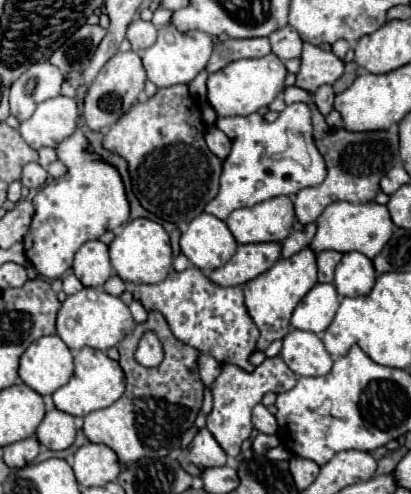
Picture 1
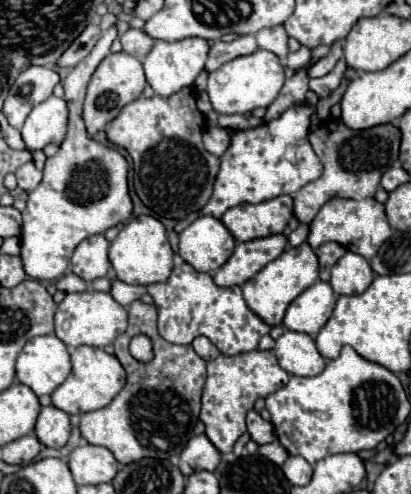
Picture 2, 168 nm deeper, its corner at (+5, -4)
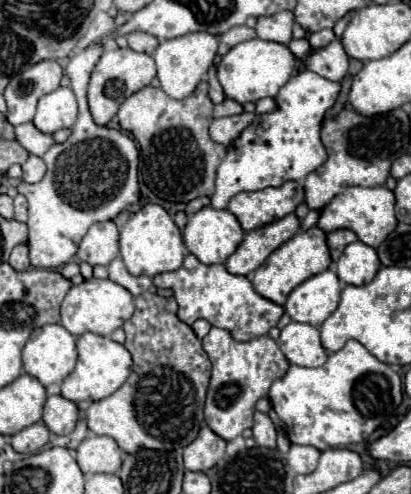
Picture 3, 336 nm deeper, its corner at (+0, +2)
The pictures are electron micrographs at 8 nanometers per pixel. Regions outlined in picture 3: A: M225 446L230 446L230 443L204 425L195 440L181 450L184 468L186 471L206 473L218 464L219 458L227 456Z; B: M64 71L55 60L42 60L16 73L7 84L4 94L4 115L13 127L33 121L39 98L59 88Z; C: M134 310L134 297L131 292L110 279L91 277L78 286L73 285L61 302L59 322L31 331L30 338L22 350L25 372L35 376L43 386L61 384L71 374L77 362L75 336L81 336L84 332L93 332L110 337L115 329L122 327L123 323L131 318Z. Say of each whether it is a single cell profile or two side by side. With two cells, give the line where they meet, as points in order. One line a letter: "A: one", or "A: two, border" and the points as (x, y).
A: one
B: one
C: two, border (61, 306), (60, 322), (75, 335)

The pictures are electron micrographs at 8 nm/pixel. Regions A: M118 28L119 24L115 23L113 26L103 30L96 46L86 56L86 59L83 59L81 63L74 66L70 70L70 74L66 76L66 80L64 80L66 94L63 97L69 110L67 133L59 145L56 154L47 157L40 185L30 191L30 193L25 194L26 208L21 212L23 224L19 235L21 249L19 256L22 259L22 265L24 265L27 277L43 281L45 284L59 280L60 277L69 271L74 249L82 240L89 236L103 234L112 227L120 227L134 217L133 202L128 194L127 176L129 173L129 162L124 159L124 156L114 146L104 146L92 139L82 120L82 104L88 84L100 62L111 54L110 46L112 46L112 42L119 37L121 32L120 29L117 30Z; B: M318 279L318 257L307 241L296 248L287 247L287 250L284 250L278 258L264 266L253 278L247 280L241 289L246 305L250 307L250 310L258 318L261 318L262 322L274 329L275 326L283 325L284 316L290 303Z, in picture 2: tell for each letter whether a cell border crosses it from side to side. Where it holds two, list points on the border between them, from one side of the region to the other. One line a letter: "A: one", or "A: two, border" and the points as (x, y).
A: one
B: one

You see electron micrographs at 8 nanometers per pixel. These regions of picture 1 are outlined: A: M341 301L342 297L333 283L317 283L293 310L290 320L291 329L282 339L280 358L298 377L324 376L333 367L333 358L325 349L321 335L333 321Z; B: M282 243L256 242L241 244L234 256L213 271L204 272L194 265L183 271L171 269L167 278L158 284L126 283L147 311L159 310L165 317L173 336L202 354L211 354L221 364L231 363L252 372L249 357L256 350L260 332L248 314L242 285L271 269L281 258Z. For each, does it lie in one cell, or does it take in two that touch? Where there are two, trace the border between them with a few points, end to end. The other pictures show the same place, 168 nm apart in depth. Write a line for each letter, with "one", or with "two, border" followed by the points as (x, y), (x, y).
A: two, border (291, 328), (305, 329), (320, 336)
B: two, border (207, 272), (207, 276), (218, 285), (241, 285)

